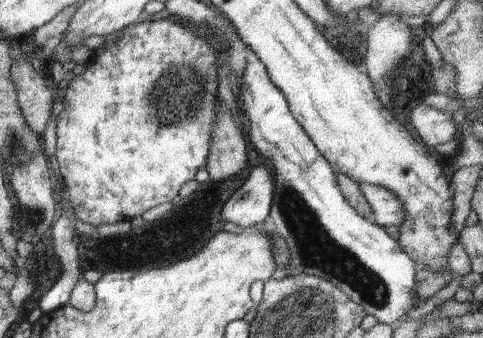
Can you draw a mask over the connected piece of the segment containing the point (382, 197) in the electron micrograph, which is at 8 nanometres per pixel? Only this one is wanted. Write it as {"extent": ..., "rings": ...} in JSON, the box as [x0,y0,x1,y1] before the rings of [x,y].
{"extent":[360,184,406,226],"rings":[[[363,184],[360,187],[365,199],[371,204],[373,220],[381,226],[400,225],[406,218],[406,211],[399,198],[392,191],[378,185]]]}

